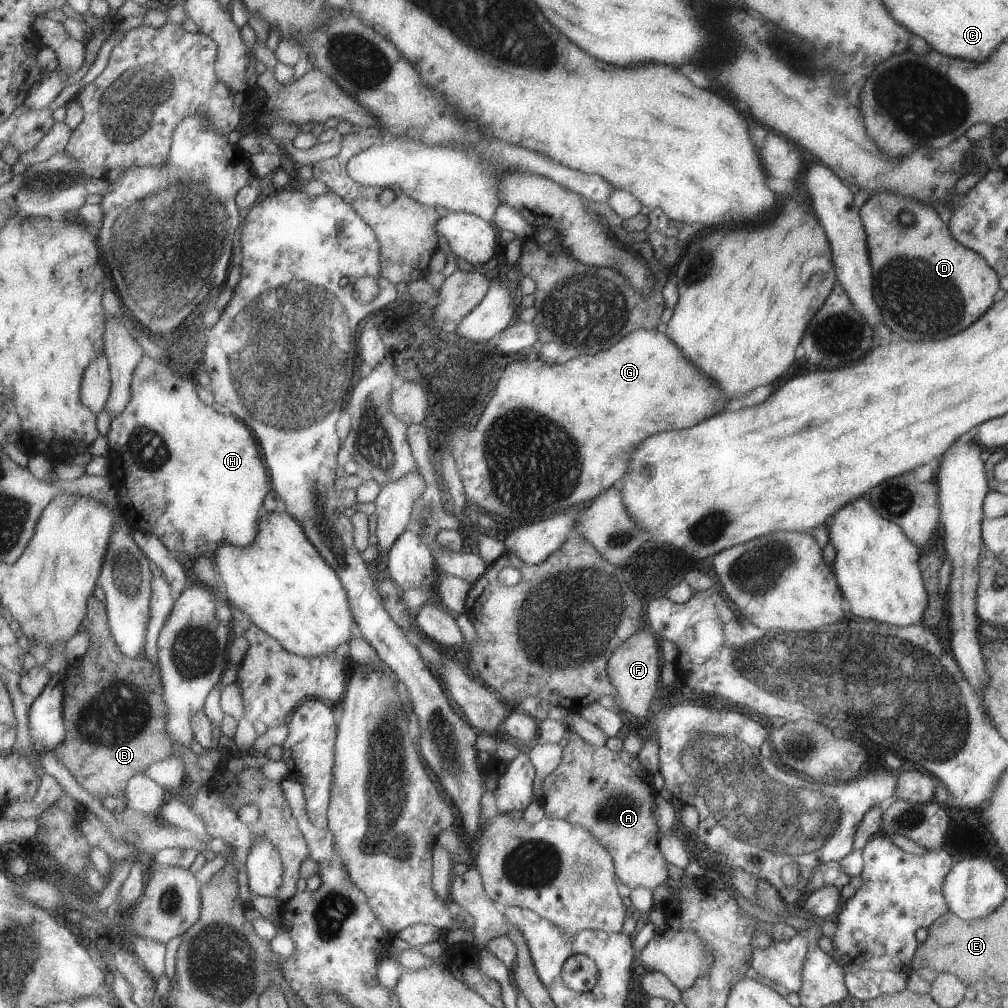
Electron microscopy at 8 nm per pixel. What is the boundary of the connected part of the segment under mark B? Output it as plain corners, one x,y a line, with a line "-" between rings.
96,595
89,602
88,618
84,621
82,631
90,633
91,643
83,656
84,660
76,662
76,672
63,680
67,692
65,715
69,733
68,740
55,753
79,779
79,783
94,796
102,800
113,796
126,798
132,778
144,773
150,765
174,755
175,740
169,730
170,714
163,674
160,666
147,654
132,658
122,650
111,627
108,605

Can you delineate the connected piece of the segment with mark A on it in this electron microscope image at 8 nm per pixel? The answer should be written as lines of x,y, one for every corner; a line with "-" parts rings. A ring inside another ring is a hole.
572,732
569,744
565,747
565,757
558,770
555,770
542,786
542,802
546,816
553,819
566,819
587,828
609,851
616,863
616,874
621,883
630,889
646,887
654,891
657,886
668,884
667,861
658,849
662,834
656,825
655,798
657,791
653,786
653,773
648,772
637,756
622,750
614,752
607,746
593,747
579,734

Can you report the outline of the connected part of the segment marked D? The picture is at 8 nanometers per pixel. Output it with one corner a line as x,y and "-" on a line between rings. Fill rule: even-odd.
880,191
872,193
866,203
859,209
862,224
867,234
868,252
873,272
874,300
876,304
880,306
880,310
882,310
882,320
884,320
884,324
886,324
892,332
900,334
900,336
906,338
906,340
920,340
920,342
924,342
924,340
948,338
948,336
952,336
952,334
956,334
956,332
968,328
972,322
976,322
976,320
994,304
994,296
996,296
996,292
1000,290
998,274
994,272
991,266
988,266
983,256
980,256
976,251
970,250
968,247
960,244
952,236
948,225
940,219
940,216
932,205
925,205
915,199
909,199
902,195

